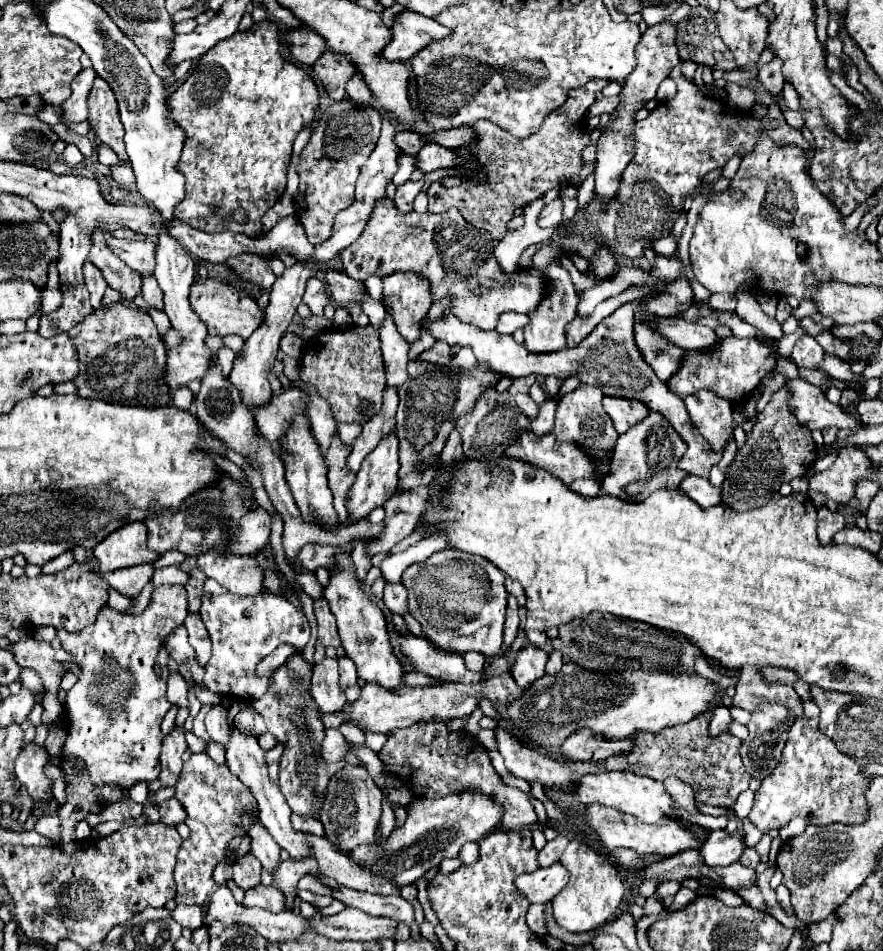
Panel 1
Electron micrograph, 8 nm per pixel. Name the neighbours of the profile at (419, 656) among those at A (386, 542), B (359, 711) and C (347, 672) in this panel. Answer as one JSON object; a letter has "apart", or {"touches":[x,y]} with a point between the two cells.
{"A":"apart","B":{"touches":[462,683]},"C":"apart"}

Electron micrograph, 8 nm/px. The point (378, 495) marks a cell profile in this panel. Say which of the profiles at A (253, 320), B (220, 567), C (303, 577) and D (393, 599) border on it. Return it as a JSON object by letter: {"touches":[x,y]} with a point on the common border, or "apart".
{"A":"apart","B":"apart","C":"apart","D":"apart"}

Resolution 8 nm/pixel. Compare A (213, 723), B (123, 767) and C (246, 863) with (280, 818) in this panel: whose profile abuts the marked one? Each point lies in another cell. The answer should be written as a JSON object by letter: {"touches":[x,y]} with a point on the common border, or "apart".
{"A":{"touches":[228,737]},"B":"apart","C":"apart"}

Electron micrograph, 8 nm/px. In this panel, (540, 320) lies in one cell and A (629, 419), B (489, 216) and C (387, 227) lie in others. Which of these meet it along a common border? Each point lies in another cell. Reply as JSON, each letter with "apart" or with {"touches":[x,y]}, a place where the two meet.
{"A":"apart","B":"apart","C":{"touches":[543,298]}}

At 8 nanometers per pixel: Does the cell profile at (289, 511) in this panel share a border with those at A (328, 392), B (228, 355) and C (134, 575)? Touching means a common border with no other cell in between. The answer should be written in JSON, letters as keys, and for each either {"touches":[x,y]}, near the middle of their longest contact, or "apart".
{"A":"apart","B":{"touches":[220,369]},"C":"apart"}

